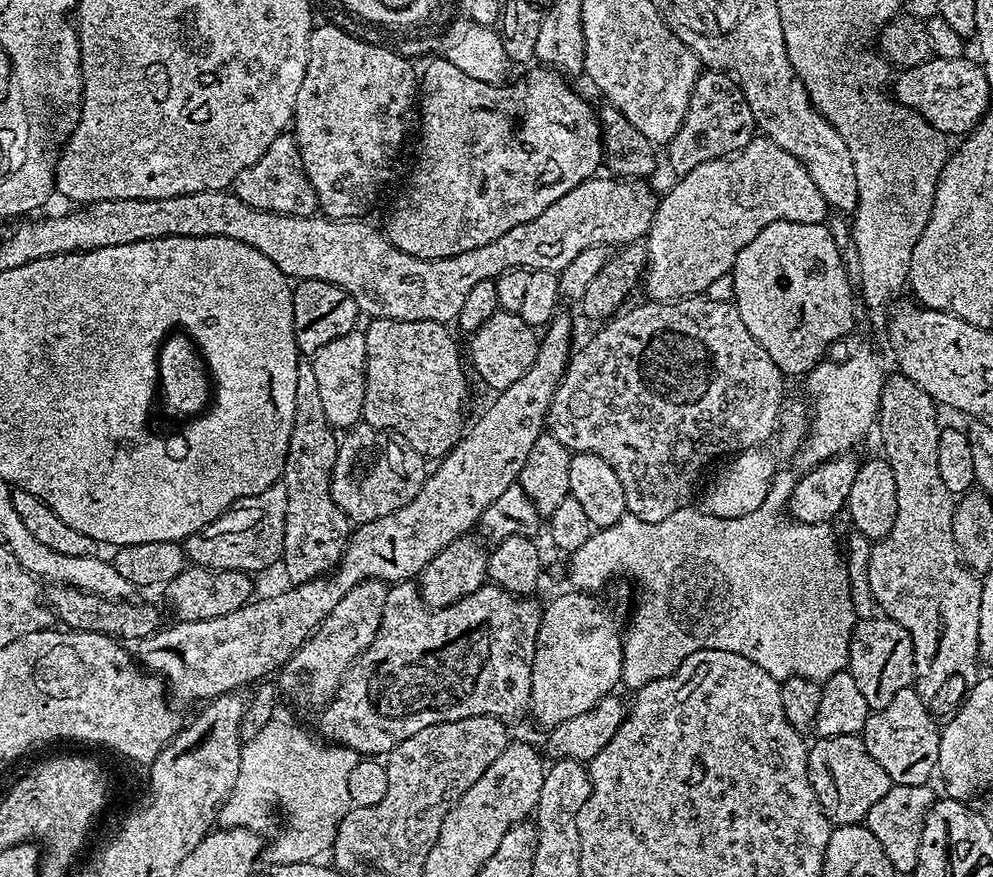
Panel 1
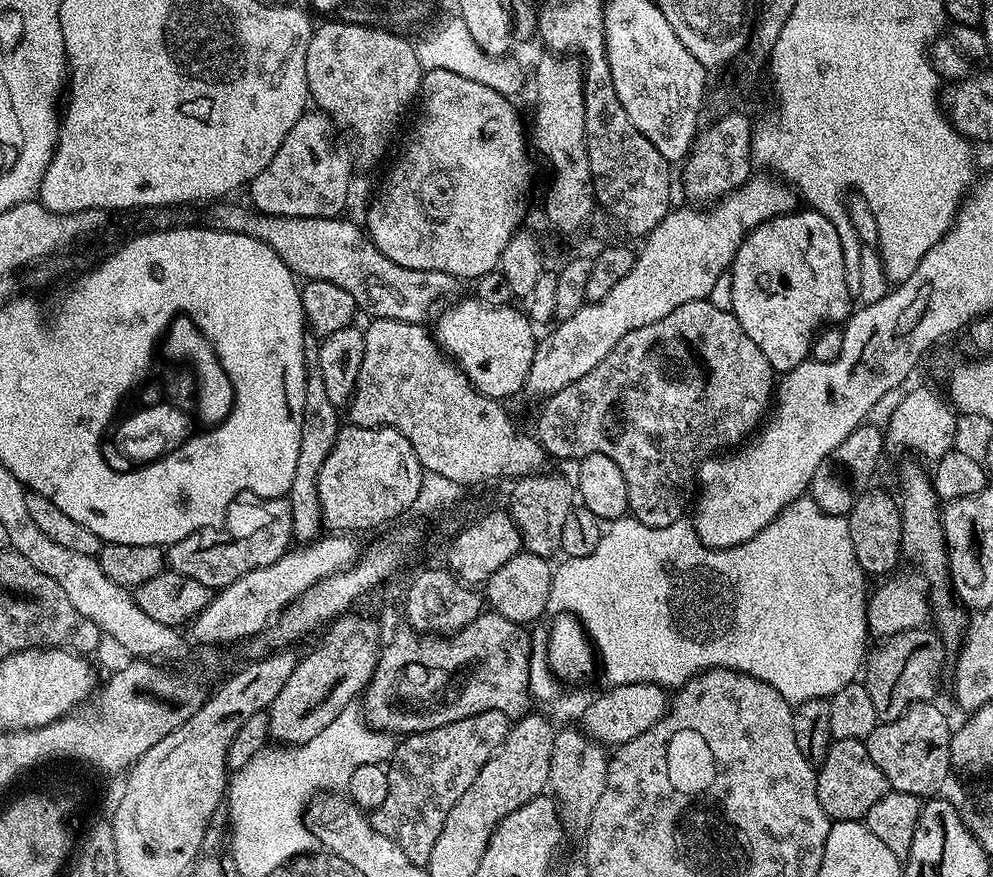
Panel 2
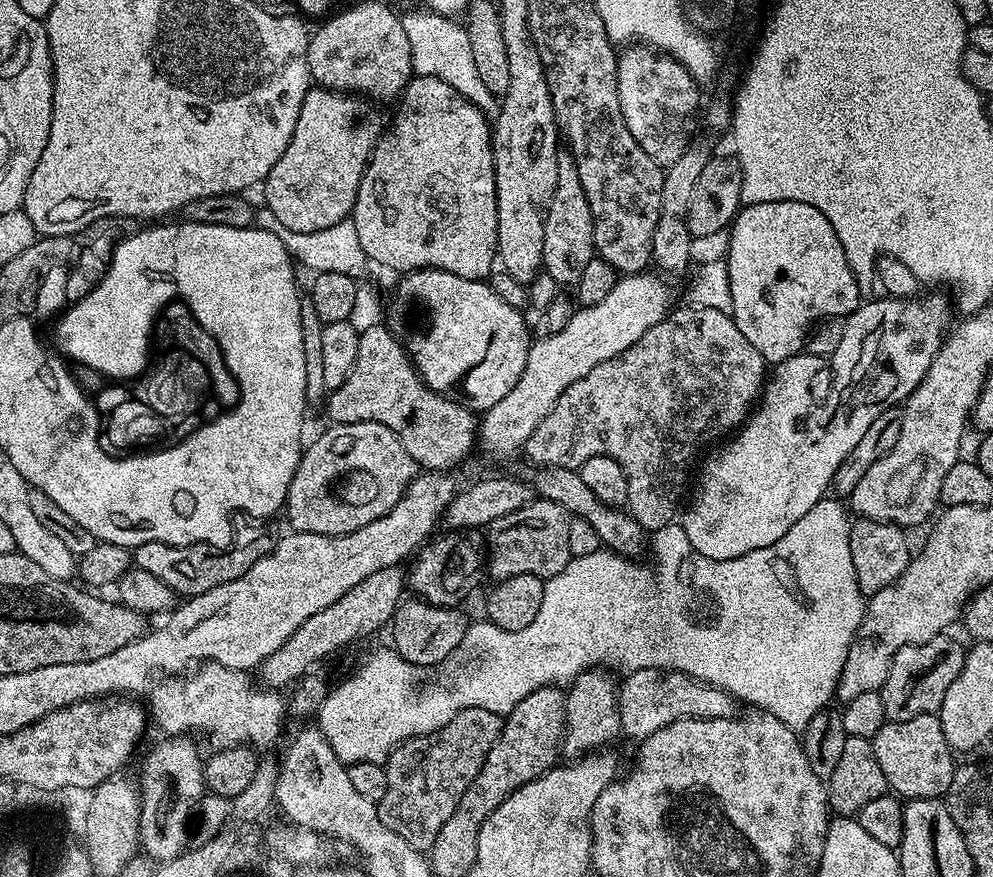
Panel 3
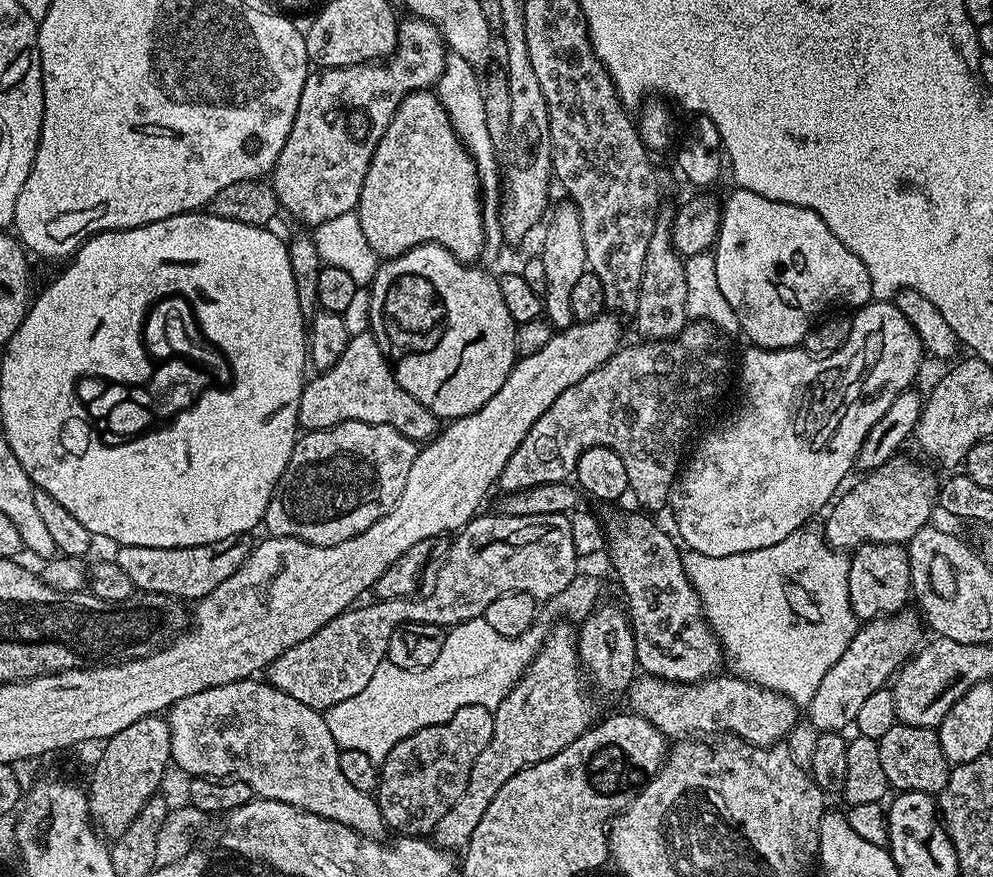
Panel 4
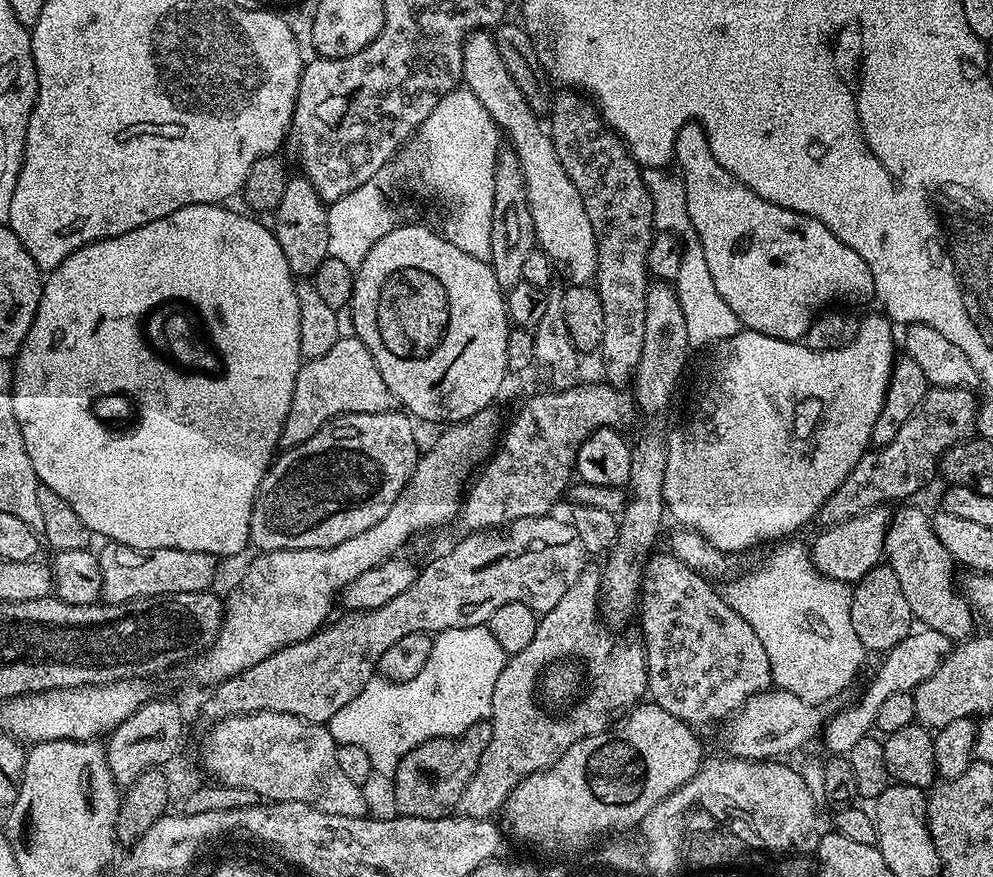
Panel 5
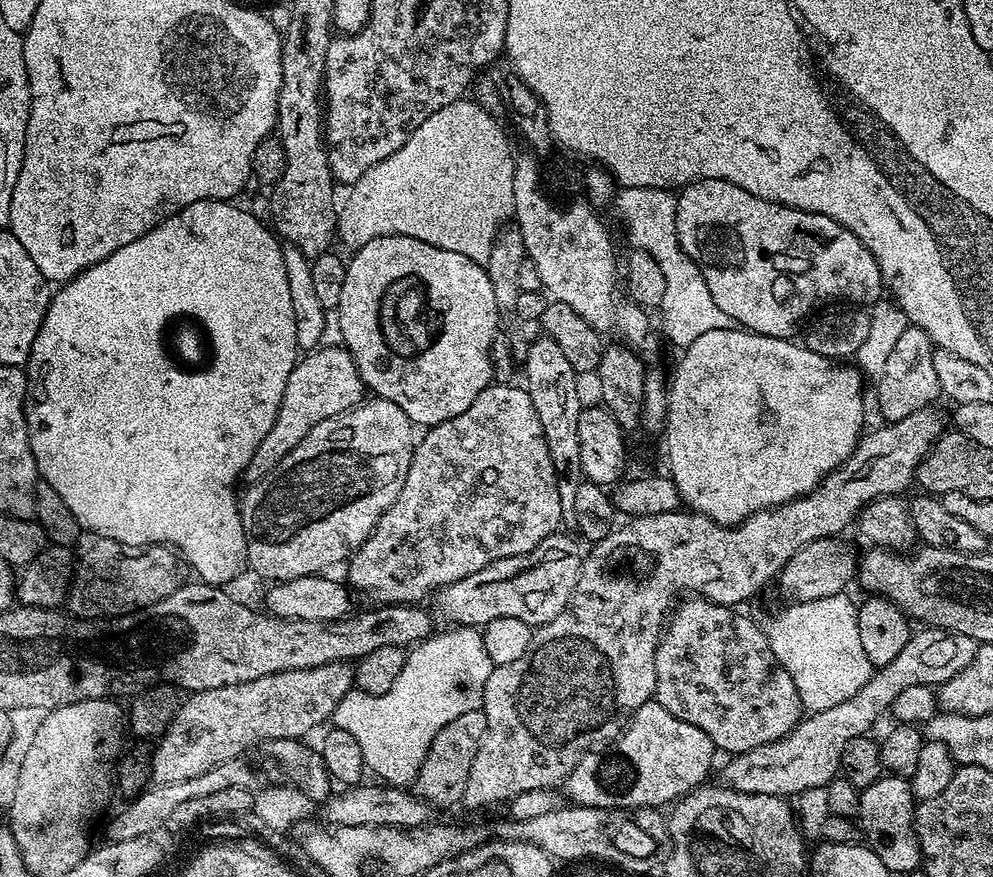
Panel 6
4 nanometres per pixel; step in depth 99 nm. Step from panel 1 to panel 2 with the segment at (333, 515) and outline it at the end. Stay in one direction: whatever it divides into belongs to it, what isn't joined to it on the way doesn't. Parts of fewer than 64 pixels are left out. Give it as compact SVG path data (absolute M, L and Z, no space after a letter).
M315 334L304 337L304 366L307 372L304 377L306 398L302 402L302 438L298 442L298 466L294 466L294 482L290 482L290 490L286 497L292 511L292 534L300 542L317 539L324 528L324 515L318 498L318 474L342 427L340 416L336 413L339 412L338 406L330 402L330 397L326 394L326 385L322 382L318 366L320 341L321 337Z

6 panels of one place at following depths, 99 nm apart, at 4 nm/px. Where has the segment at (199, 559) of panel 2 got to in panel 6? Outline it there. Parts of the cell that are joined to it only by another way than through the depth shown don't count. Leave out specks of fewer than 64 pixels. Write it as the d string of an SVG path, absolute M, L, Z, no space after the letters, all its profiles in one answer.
M103 538L91 542L93 544L89 546L88 553L75 565L68 590L66 608L77 618L111 618L123 616L126 612L136 612L162 602L186 583L185 565L171 547L129 548Z

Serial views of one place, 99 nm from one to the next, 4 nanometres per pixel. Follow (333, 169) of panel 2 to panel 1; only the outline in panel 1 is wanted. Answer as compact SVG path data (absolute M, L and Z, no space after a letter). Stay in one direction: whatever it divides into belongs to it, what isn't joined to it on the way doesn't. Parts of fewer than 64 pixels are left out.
M292 134L274 138L266 154L262 154L254 166L246 166L246 170L238 174L234 191L238 198L242 198L242 202L246 202L246 206L277 212L279 216L315 216L318 212L316 188L308 177L300 145Z

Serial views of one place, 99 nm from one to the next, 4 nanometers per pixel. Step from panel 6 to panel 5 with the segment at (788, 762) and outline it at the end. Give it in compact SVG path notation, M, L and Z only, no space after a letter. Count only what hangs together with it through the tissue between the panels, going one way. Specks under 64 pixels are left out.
M921 627L919 630L909 632L906 638L902 638L902 642L898 642L898 646L883 653L881 660L884 661L881 662L880 669L873 674L872 681L865 686L864 693L849 708L842 709L837 716L835 713L825 723L822 729L822 741L824 740L825 746L829 748L827 751L832 754L848 753L861 738L873 731L878 706L882 706L882 702L890 698L890 694L912 692L930 674L934 674L934 670L945 660L953 647L954 642L946 638L946 634Z

